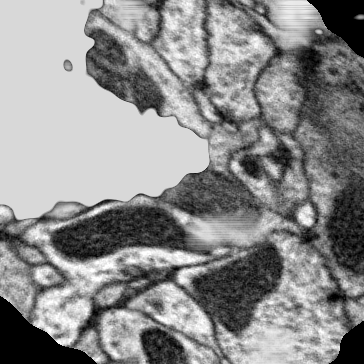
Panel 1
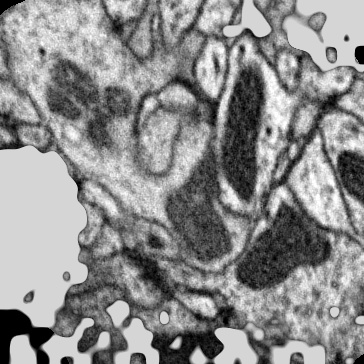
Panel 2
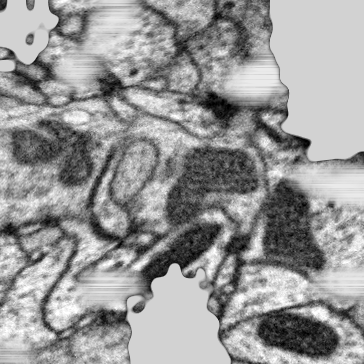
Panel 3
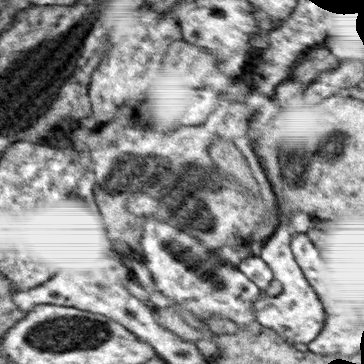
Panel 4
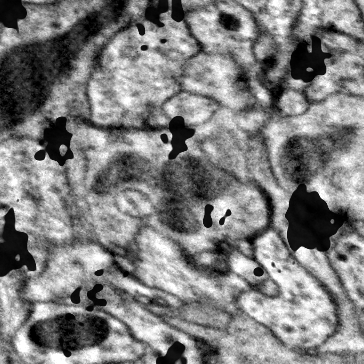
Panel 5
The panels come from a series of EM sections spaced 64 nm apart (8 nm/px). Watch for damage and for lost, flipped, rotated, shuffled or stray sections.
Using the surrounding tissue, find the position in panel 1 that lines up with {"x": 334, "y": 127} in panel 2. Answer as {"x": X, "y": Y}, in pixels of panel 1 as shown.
{"x": 114, "y": 323}

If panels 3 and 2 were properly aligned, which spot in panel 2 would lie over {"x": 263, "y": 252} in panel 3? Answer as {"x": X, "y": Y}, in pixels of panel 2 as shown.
{"x": 285, "y": 212}

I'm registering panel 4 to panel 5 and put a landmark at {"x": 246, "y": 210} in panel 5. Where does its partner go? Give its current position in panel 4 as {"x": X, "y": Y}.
{"x": 258, "y": 211}

